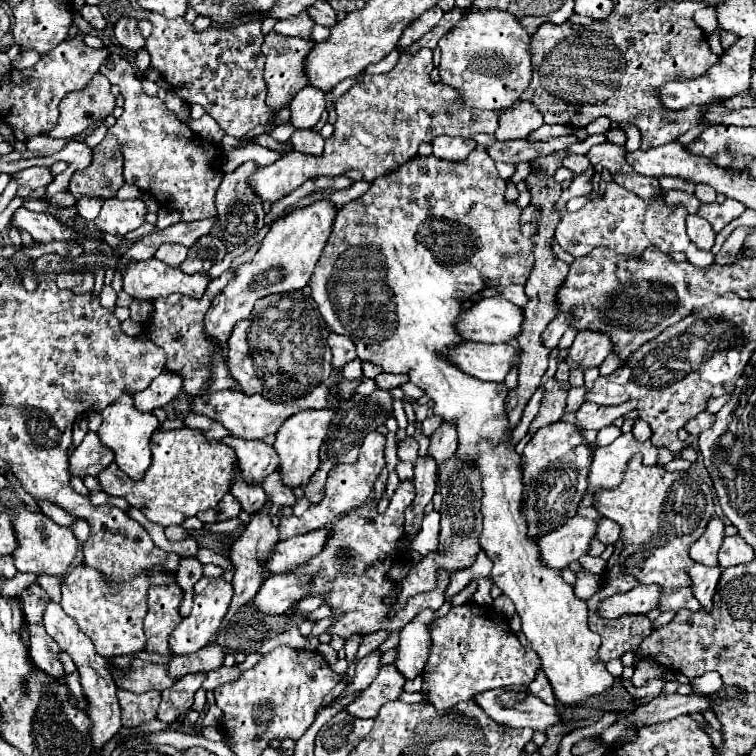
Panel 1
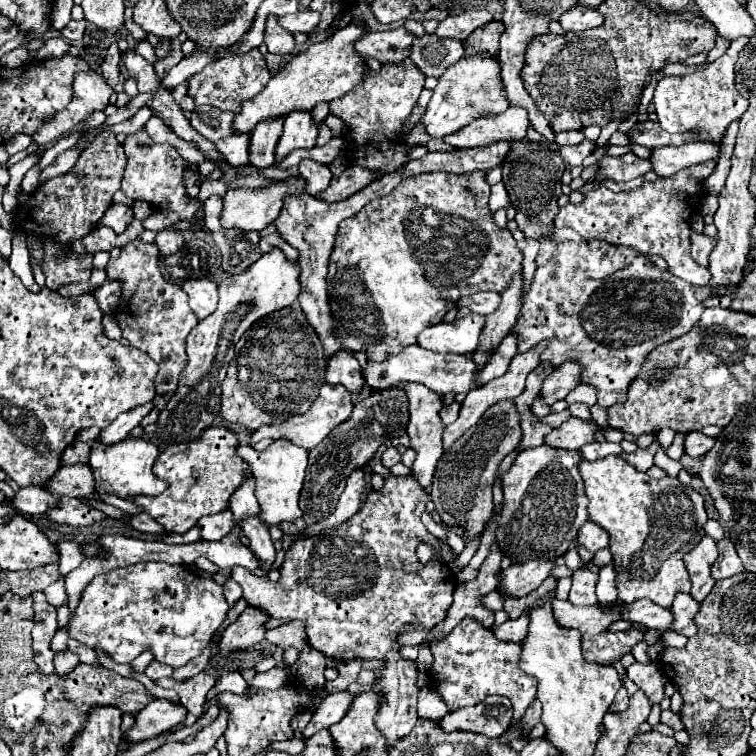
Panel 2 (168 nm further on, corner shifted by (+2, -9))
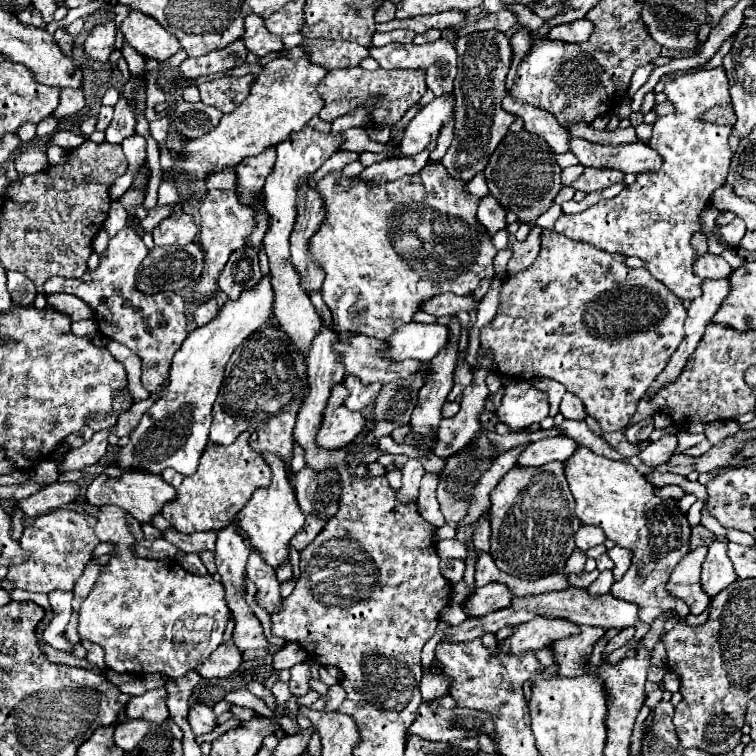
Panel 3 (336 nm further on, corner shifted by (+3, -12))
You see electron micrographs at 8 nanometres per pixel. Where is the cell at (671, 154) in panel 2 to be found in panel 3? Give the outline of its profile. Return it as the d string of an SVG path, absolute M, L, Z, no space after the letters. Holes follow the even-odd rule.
M572 138L570 150L578 156L586 168L612 168L626 174L638 174L660 168L660 156L642 142L620 144L620 146L602 146L592 144L584 138Z

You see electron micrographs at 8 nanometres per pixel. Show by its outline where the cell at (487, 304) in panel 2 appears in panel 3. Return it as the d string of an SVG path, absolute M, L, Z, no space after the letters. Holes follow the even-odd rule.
M452 292L432 296L432 300L424 302L424 312L432 316L452 316L458 312L470 312L476 306L476 300L472 296L456 296Z

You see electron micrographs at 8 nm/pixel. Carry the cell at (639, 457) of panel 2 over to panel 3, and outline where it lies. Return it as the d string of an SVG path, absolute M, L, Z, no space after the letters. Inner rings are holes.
M662 436L660 440L656 440L644 448L644 452L640 452L640 458L646 466L654 468L658 464L668 462L676 454L676 446L678 446L676 436Z

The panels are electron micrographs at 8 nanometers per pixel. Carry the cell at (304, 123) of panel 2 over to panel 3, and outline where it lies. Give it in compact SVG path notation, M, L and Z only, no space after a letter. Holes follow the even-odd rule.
M304 126L300 132L292 132L292 136L276 146L278 158L274 164L274 170L266 178L264 184L264 208L270 216L270 226L264 236L264 252L270 262L270 274L272 274L272 290L274 290L274 316L278 318L280 328L284 334L292 340L294 348L308 356L312 348L314 336L322 328L322 320L316 314L310 298L300 288L300 276L290 264L290 232L296 222L296 194L298 188L308 184L310 176L334 154L340 150L340 136L336 132L320 132L310 126Z

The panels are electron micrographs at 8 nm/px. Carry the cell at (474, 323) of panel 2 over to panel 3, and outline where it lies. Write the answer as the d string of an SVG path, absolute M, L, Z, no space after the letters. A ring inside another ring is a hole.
M404 324L388 336L386 348L382 352L388 360L420 360L430 362L446 344L448 344L448 328L440 324Z

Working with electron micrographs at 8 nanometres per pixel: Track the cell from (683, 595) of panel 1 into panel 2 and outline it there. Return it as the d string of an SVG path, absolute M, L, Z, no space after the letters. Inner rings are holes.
M639 599L631 605L625 605L623 619L643 623L649 629L665 631L665 629L669 629L669 625L673 625L673 611L653 603L649 599Z

